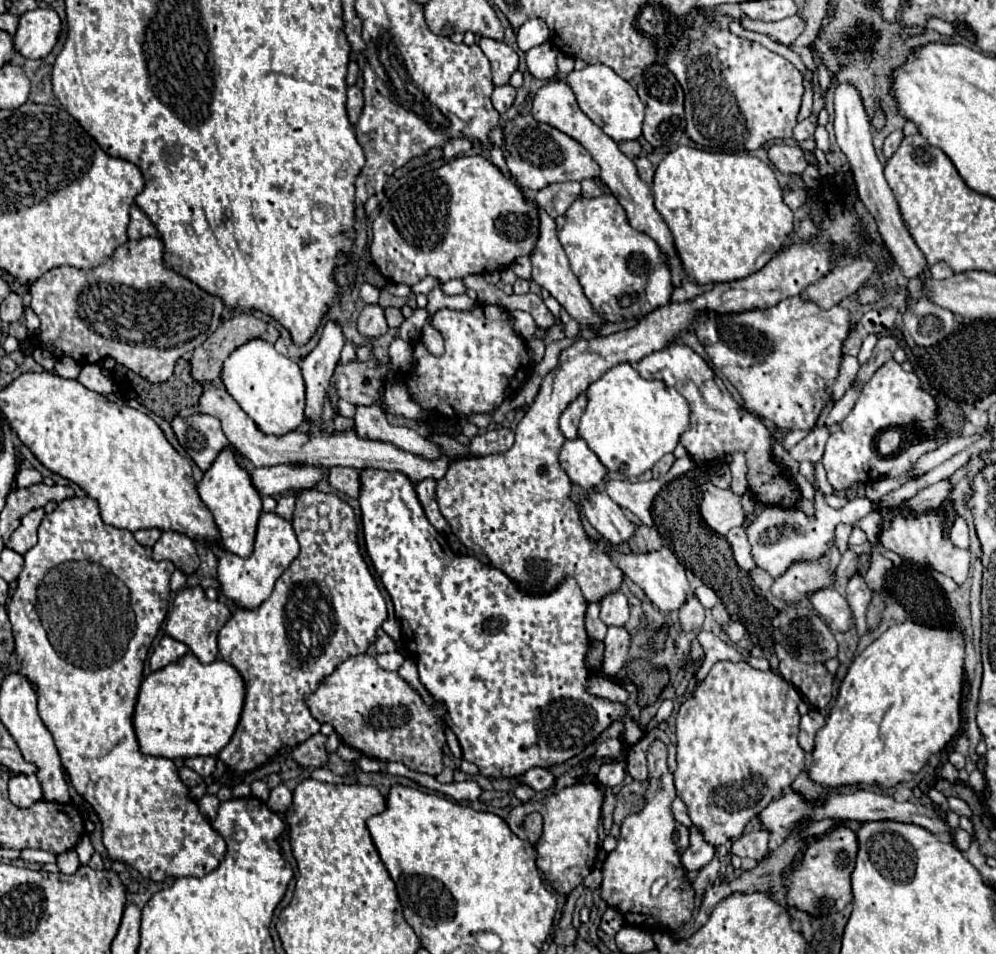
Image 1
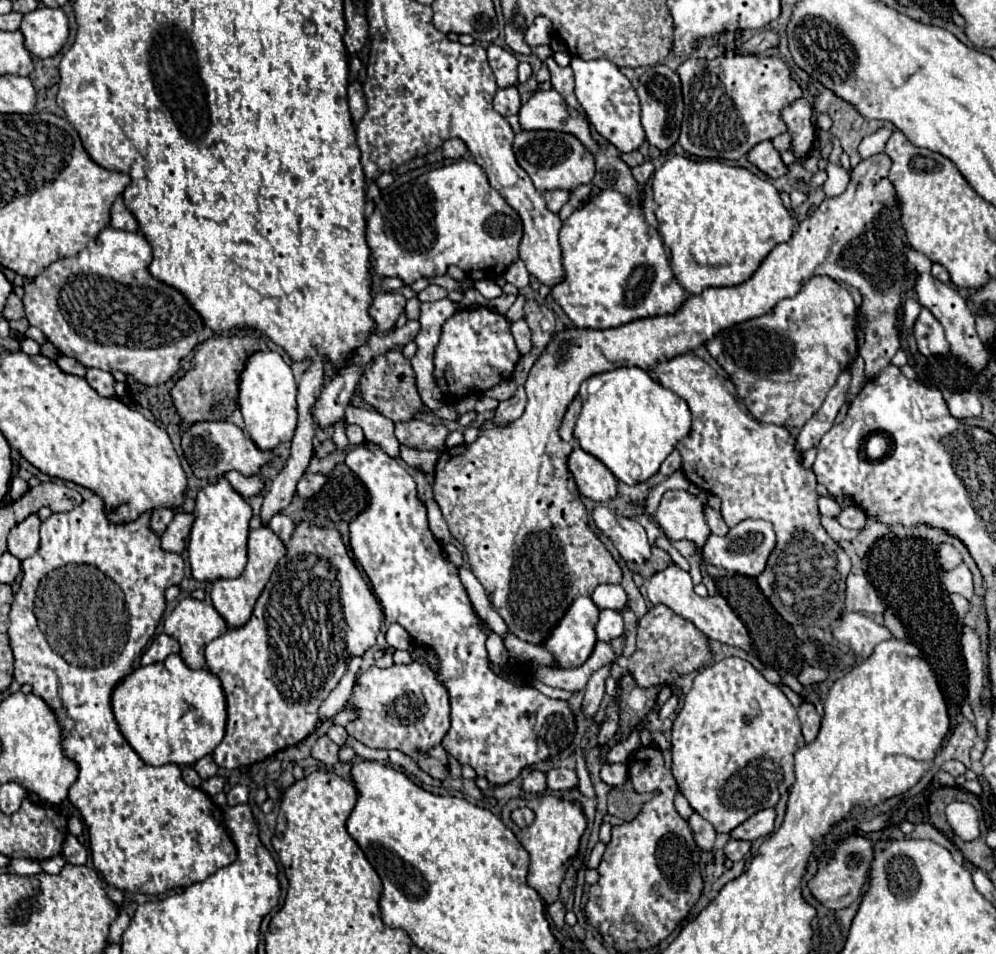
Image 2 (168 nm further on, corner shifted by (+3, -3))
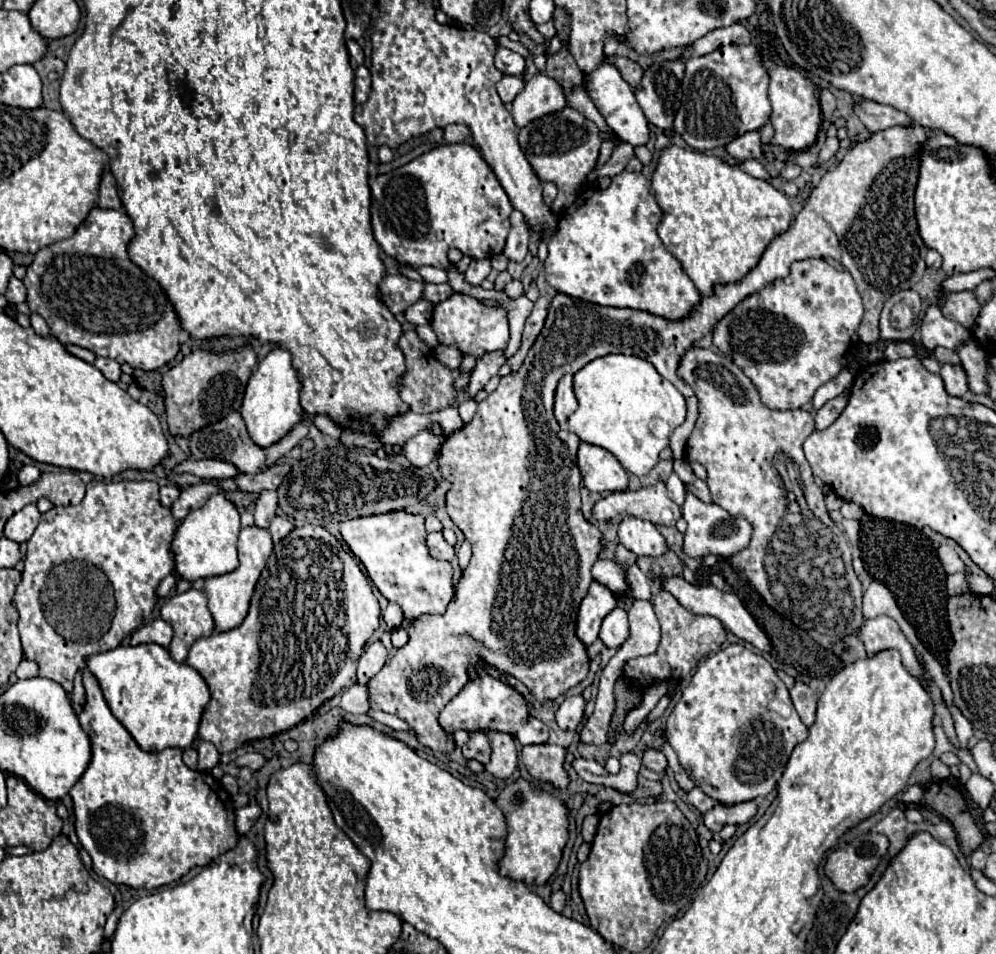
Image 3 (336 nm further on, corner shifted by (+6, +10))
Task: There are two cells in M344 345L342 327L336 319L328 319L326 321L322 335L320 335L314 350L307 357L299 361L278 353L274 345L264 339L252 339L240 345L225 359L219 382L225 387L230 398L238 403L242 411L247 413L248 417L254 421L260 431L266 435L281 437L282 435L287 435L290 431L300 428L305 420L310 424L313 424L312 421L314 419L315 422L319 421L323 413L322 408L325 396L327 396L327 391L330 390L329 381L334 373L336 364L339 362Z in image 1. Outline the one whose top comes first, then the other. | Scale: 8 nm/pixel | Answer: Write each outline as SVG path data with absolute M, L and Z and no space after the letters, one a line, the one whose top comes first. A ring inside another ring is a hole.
M328 319L314 350L298 361L306 390L304 415L310 424L313 424L314 419L318 422L323 413L323 402L330 390L329 381L344 345L342 327L336 319Z
M252 339L235 349L223 363L219 382L266 435L281 437L305 422L306 390L302 368L298 361L278 353L274 345L264 339Z

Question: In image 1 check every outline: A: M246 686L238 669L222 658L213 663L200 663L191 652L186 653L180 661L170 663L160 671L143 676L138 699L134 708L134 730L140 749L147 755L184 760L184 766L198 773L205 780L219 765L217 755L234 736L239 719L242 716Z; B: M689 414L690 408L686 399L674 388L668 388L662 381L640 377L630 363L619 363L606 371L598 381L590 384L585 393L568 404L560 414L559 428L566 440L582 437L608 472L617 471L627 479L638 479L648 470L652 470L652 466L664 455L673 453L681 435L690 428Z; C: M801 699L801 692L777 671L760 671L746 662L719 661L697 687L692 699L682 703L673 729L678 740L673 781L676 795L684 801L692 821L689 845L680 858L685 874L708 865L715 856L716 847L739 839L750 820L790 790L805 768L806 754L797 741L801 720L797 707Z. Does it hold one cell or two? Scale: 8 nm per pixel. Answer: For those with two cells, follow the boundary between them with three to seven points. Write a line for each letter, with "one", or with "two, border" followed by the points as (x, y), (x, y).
A: two, border (216, 758), (214, 756), (192, 756), (183, 759)
B: two, border (585, 393), (586, 404), (578, 421), (578, 435)
C: two, border (692, 825), (702, 837), (714, 848)

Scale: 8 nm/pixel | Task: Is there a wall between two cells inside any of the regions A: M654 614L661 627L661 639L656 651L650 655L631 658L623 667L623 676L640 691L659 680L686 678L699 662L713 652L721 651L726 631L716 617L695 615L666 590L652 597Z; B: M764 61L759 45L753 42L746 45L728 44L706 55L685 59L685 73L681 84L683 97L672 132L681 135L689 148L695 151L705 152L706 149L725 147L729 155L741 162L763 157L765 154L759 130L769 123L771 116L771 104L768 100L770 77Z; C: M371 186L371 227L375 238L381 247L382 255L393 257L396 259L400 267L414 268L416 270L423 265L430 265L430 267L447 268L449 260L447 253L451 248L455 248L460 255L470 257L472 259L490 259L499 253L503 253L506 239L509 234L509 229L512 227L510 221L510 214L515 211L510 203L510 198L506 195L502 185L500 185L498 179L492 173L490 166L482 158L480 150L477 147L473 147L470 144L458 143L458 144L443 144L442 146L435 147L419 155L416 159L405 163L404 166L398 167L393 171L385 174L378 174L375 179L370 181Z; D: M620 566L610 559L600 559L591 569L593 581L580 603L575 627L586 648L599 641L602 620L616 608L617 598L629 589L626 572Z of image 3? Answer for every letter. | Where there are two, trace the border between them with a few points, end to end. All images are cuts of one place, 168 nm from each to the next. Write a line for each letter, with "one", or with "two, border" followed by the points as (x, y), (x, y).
A: one
B: two, border (758, 131), (749, 130), (744, 132), (736, 136), (725, 147)
C: one
D: two, border (593, 580), (603, 584), (616, 598)

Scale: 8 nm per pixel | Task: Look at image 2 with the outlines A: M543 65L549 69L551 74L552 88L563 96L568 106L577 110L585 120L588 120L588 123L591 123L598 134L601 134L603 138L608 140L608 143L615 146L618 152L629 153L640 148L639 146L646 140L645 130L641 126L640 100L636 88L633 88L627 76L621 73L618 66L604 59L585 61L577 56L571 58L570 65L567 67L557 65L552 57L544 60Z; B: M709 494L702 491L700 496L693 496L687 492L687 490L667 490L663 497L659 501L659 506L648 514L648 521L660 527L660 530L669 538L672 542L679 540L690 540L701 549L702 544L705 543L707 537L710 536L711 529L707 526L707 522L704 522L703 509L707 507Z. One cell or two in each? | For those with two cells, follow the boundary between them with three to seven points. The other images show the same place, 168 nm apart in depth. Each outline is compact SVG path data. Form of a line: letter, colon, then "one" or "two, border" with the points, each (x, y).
A: two, border (570, 65), (573, 72), (575, 97), (584, 109), (588, 119)
B: one

